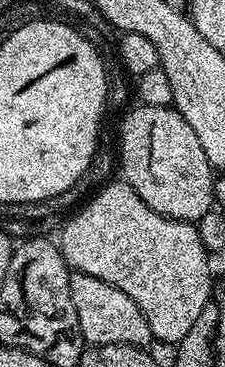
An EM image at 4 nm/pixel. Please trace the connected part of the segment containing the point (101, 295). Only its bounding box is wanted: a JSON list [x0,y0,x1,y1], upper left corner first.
[70,271,153,348]

